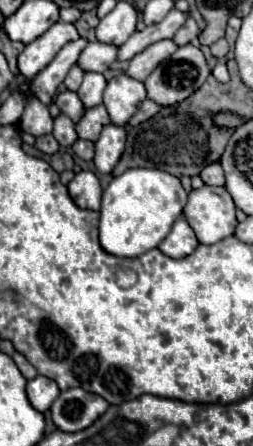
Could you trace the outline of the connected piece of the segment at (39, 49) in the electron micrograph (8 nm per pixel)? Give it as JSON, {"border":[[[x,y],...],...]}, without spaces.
{"border":[[[57,21],[55,25],[51,25],[51,29],[47,33],[43,33],[41,37],[37,37],[29,45],[25,45],[23,53],[19,55],[21,75],[27,79],[33,79],[39,71],[43,71],[53,61],[53,57],[59,53],[59,49],[65,43],[71,43],[75,39],[79,39],[75,25]]]}

